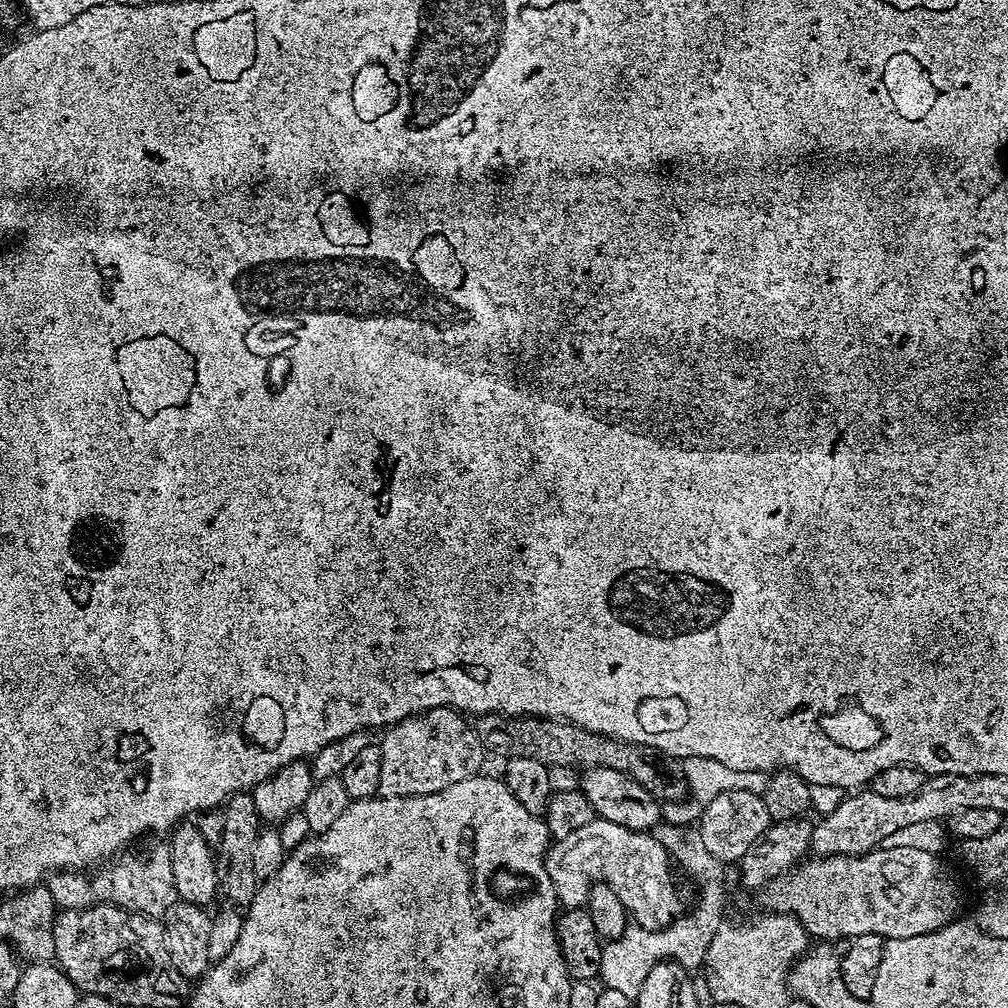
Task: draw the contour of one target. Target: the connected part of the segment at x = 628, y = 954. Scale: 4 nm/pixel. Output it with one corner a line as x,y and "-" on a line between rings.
706,902
706,912
702,912
698,918
694,918
687,911
665,930
650,931
640,925
630,924
622,936
604,944
599,975
603,987
620,991
634,1000
646,980
646,975
650,974
655,965
670,961
680,964
689,972
697,971
704,963
706,950
709,949
714,934
724,923
724,913
725,905
720,902

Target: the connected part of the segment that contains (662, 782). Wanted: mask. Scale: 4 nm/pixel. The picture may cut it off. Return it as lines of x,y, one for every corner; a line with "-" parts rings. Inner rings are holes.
499,714
476,716
474,727
484,744
485,753
504,756
505,761
514,758
534,758
534,762
542,762
556,768
605,768
618,770
634,782
638,782
654,799
679,801
689,795
686,778
679,763
665,758
654,748
645,744
627,744
609,736
599,736
576,724
563,720
546,720
543,718
513,718

